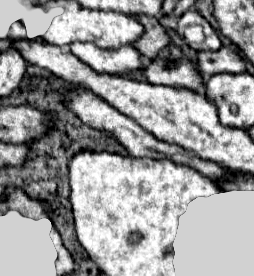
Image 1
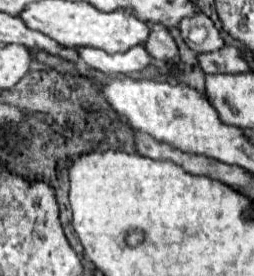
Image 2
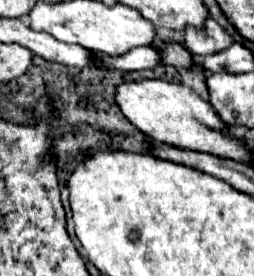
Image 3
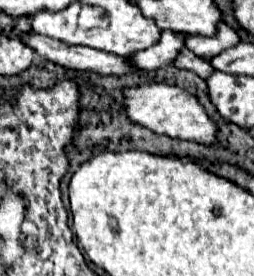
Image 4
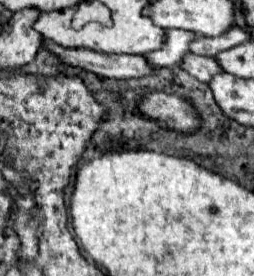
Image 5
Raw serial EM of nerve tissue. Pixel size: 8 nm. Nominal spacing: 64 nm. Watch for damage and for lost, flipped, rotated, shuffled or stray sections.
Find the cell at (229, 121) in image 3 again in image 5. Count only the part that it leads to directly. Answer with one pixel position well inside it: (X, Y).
(252, 102)

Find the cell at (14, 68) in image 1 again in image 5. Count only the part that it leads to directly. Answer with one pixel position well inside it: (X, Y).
(19, 44)

